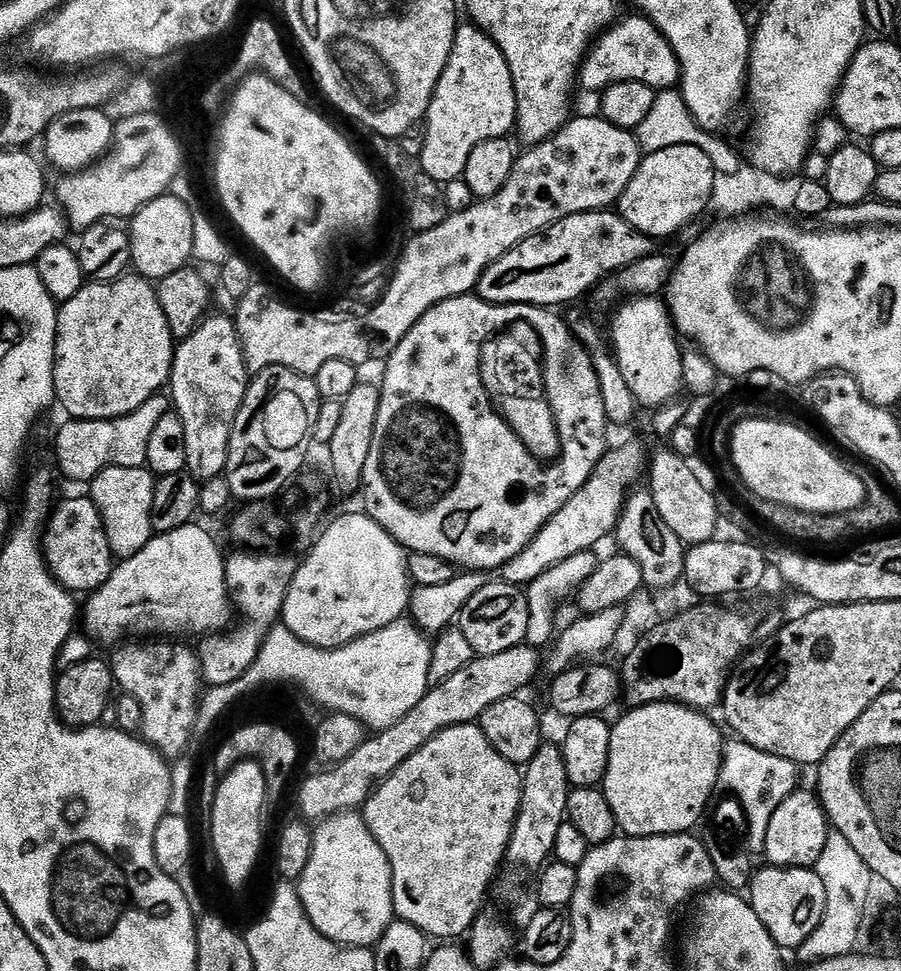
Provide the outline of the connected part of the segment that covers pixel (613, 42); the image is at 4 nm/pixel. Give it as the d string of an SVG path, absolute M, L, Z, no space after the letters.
M635 15L607 29L595 43L579 74L581 85L585 84L590 91L599 93L618 82L642 82L657 90L672 90L681 83L680 63L670 42L651 20Z

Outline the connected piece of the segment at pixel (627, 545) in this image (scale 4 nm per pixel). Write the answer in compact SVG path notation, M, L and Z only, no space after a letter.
M637 491L631 495L619 524L615 528L615 539L620 539L623 555L630 557L641 568L641 578L649 589L672 588L681 583L684 575L684 553L686 545L680 541L678 534L666 526L662 514L658 514L658 506L654 502L651 491Z

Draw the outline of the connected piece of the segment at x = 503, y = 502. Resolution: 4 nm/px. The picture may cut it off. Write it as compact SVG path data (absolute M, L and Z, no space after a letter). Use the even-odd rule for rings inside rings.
M476 294L456 296L452 300L447 300L432 307L409 330L406 338L402 338L402 342L388 357L385 382L379 387L380 405L378 406L378 422L374 422L374 442L370 442L370 455L366 457L366 470L364 471L362 485L362 497L364 496L362 508L369 518L374 522L378 522L378 526L382 526L382 530L386 530L409 553L421 552L422 554L436 555L460 570L475 570L487 573L491 570L490 568L502 569L504 565L519 555L543 530L543 527L570 502L574 494L582 489L583 484L587 482L595 467L598 466L599 460L609 450L608 430L610 431L610 423L606 414L606 406L603 404L602 390L599 388L598 374L592 365L592 356L584 345L576 340L569 321L564 321L562 317L555 316L552 312L555 311L535 304L488 304ZM517 317L528 317L528 320L536 322L536 328L542 341L542 352L546 357L546 392L550 397L563 448L562 457L551 466L541 464L539 468L512 468L512 464L524 464L524 460L516 460L516 452L508 452L508 448L504 448L504 444L516 444L516 441L519 440L518 434L503 419L494 400L488 397L488 392L484 389L484 380L480 377L480 355L486 352L487 334L500 328L500 325L504 324L505 321L512 321ZM452 444L468 444L468 448L472 448L472 452L476 452L476 444L480 444L480 452L504 452L504 460L492 460L492 464L496 464L496 468L484 468L484 460L452 460L452 456L460 456L460 452L452 452Z

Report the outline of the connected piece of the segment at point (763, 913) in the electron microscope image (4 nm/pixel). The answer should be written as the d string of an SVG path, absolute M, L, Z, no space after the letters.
M764 866L752 877L750 903L778 947L795 950L812 937L826 914L826 886L822 886L822 878L812 868Z

